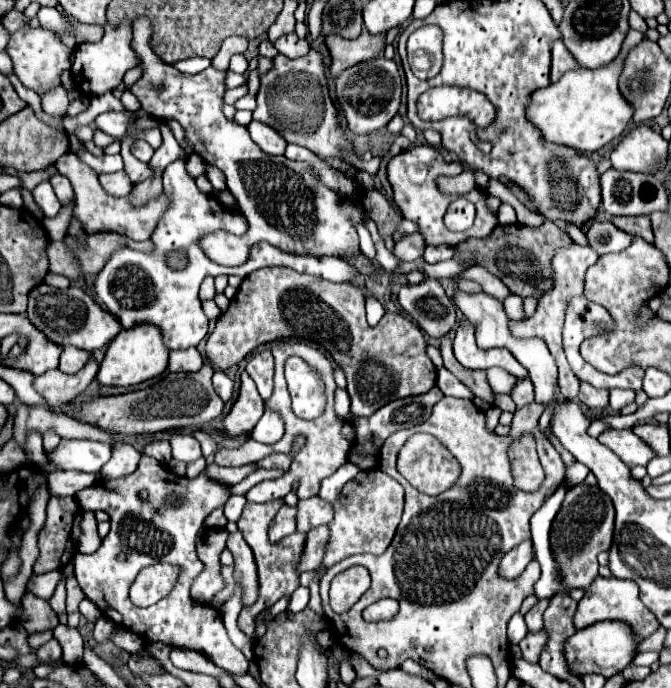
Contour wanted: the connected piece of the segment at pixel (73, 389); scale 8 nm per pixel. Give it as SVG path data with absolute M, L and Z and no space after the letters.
M91 356L89 364L85 364L81 372L69 376L63 374L61 370L49 370L41 376L35 376L33 386L43 396L49 408L59 408L63 404L69 404L77 394L81 394L91 384L97 370L99 370L99 362L95 356Z

